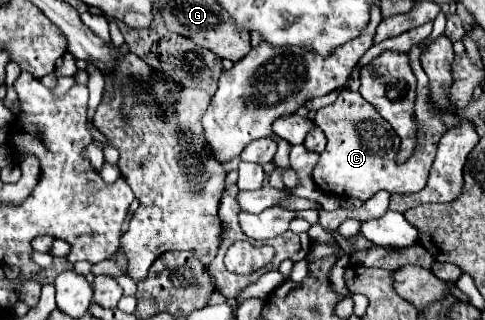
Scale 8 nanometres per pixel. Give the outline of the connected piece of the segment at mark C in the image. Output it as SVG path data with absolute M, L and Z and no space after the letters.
M414 45L408 51L410 67L418 79L416 89L416 105L414 105L414 119L418 125L418 141L414 147L414 153L410 161L398 165L396 163L396 133L382 121L382 115L374 105L370 105L358 91L342 91L338 99L332 105L326 105L316 111L314 121L324 129L324 135L328 139L324 155L320 155L320 161L314 169L314 183L322 193L332 195L344 195L344 197L356 197L360 201L370 199L380 189L386 189L388 193L416 193L422 191L428 179L428 171L432 167L432 161L436 157L436 147L442 137L442 133L454 125L458 125L458 117L448 111L446 115L434 111L428 105L428 77L420 65L420 47Z

